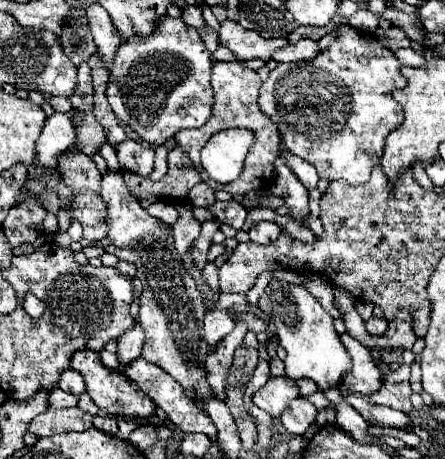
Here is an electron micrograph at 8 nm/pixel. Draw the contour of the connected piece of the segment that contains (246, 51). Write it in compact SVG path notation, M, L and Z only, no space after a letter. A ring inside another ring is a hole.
M224 20L220 24L220 44L230 48L238 60L246 62L252 58L270 60L270 52L274 52L274 48L284 48L288 42L286 38L262 38L256 30L246 30L238 22Z

